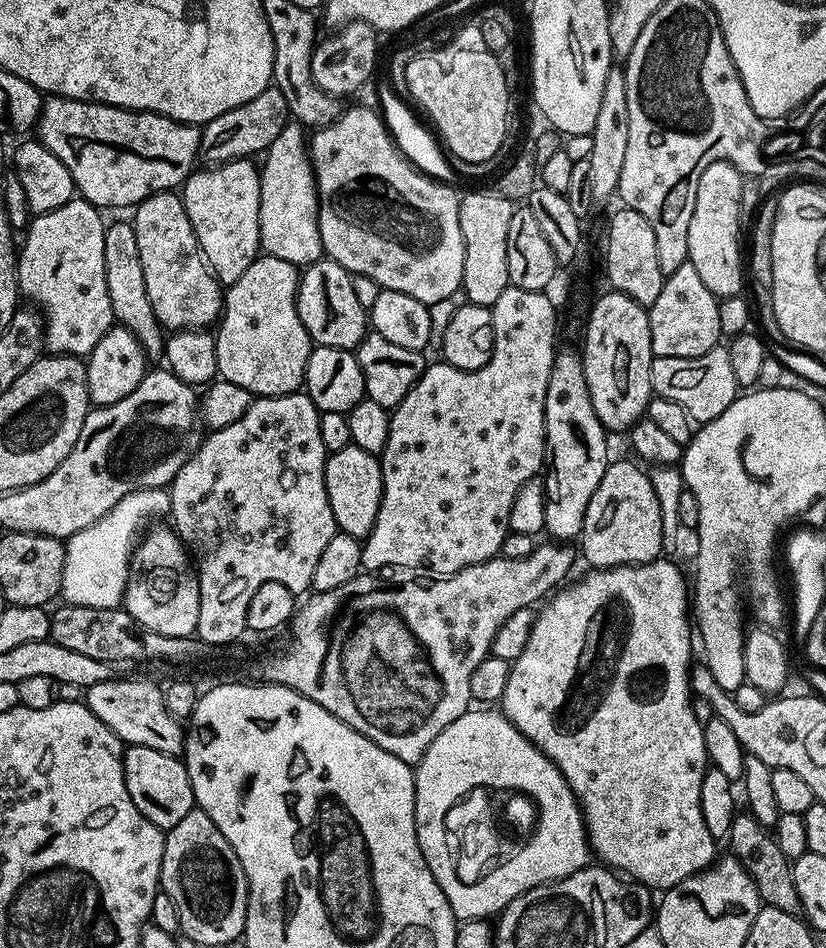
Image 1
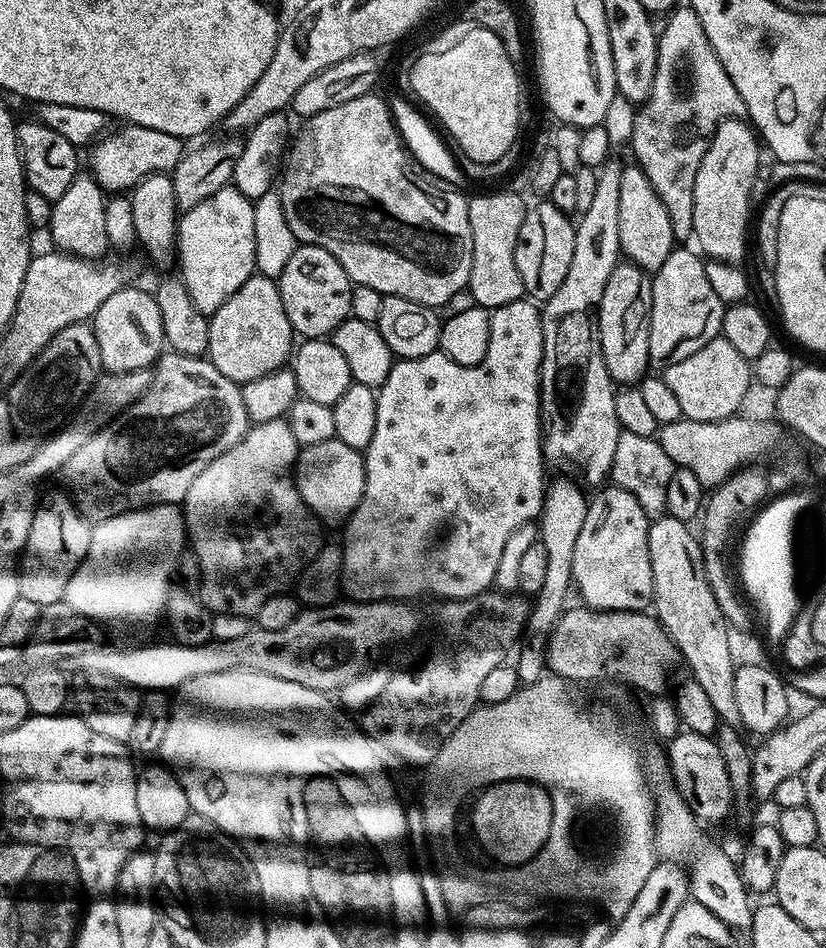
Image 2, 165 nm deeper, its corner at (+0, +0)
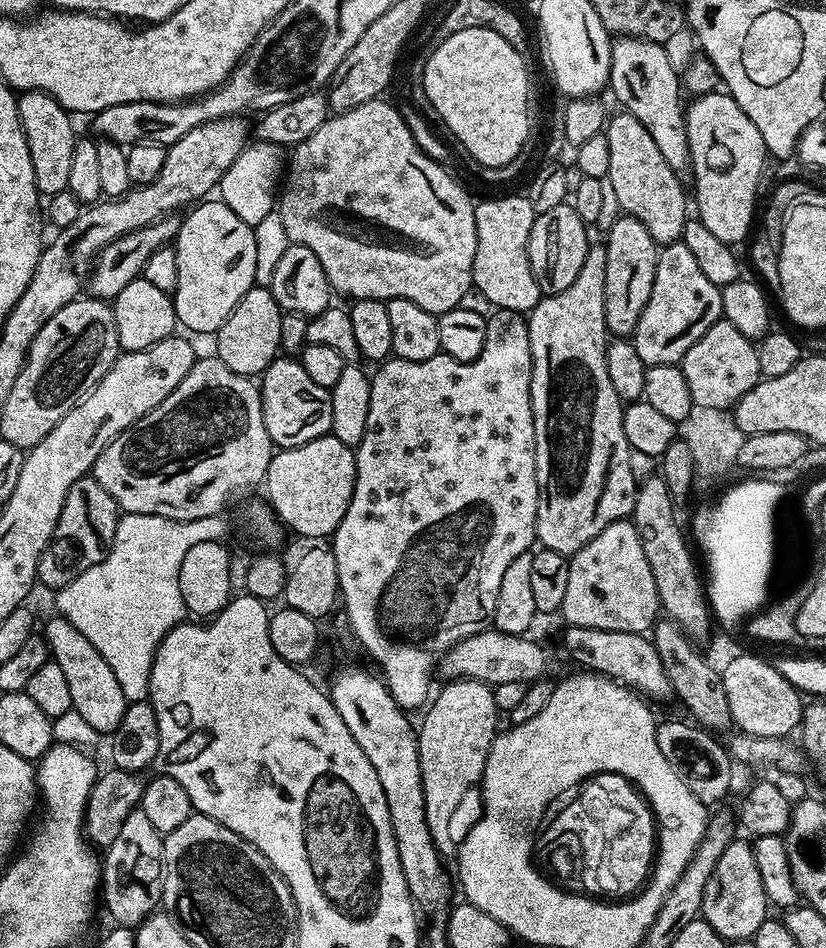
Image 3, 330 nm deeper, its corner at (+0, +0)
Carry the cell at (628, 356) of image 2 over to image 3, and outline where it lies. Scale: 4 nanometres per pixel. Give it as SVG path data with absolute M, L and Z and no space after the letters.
M621 215L619 219L613 222L608 241L603 245L606 250L606 326L613 337L628 338L635 333L646 302L650 302L658 245L638 218Z

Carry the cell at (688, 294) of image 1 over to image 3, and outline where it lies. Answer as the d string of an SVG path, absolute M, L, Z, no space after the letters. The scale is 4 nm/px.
M683 242L663 245L656 257L650 302L646 302L634 333L634 343L642 362L648 366L679 364L686 350L690 350L690 346L723 317L720 290L706 274L702 274L694 254L686 250Z

